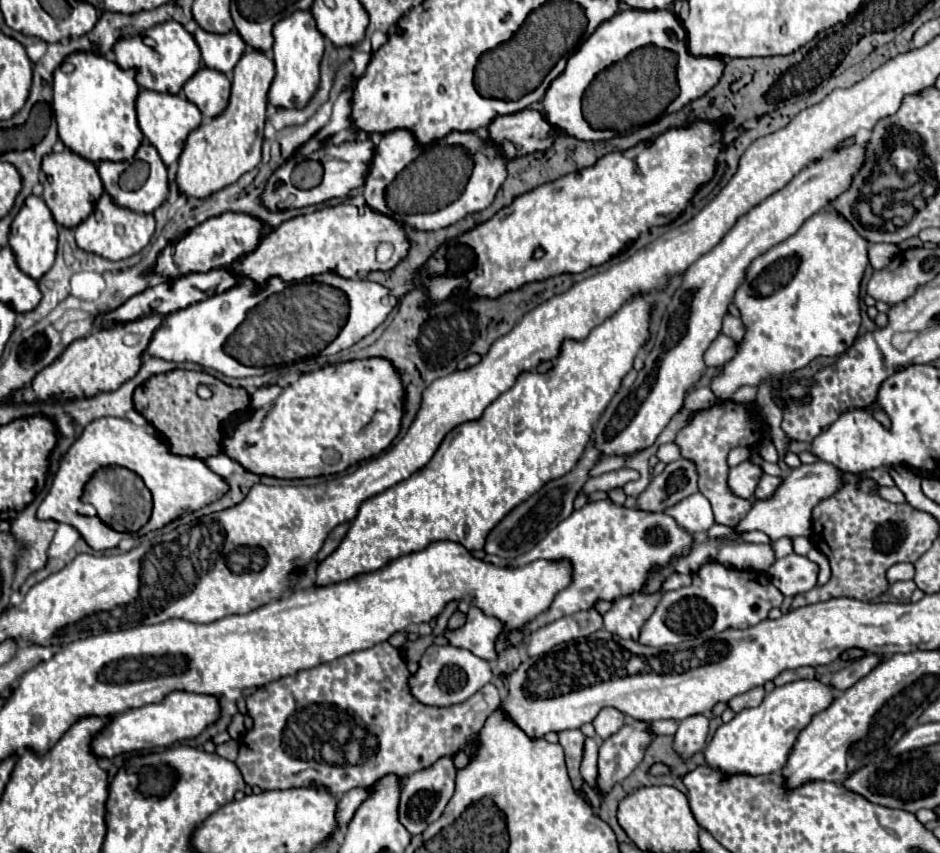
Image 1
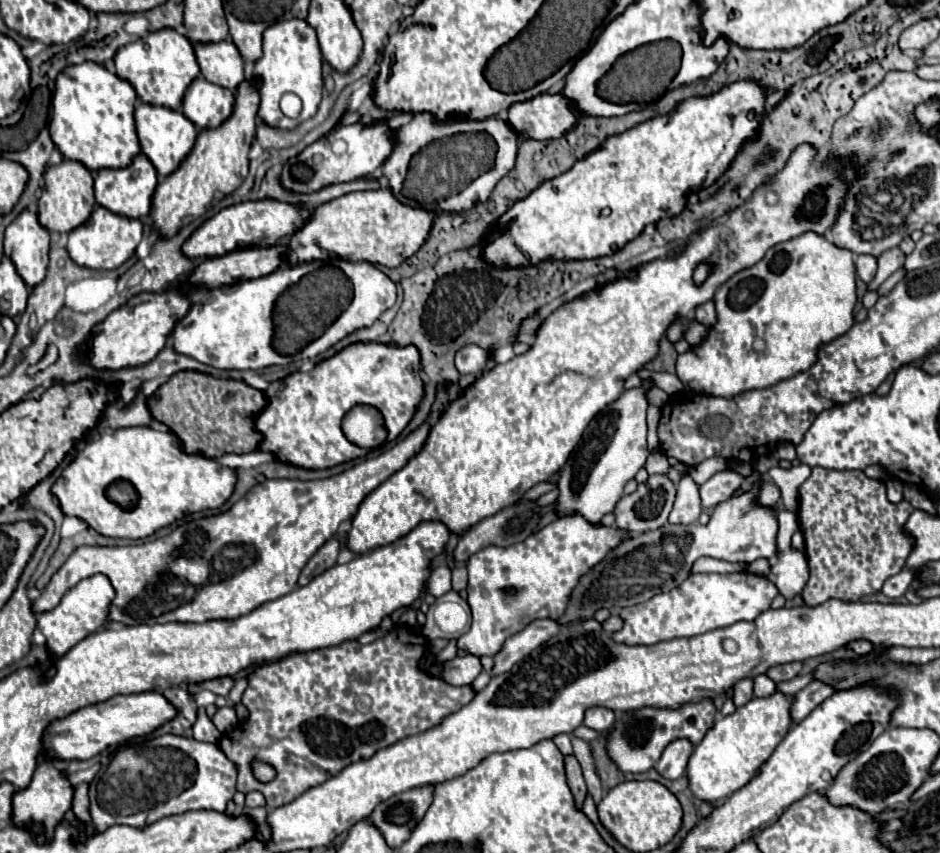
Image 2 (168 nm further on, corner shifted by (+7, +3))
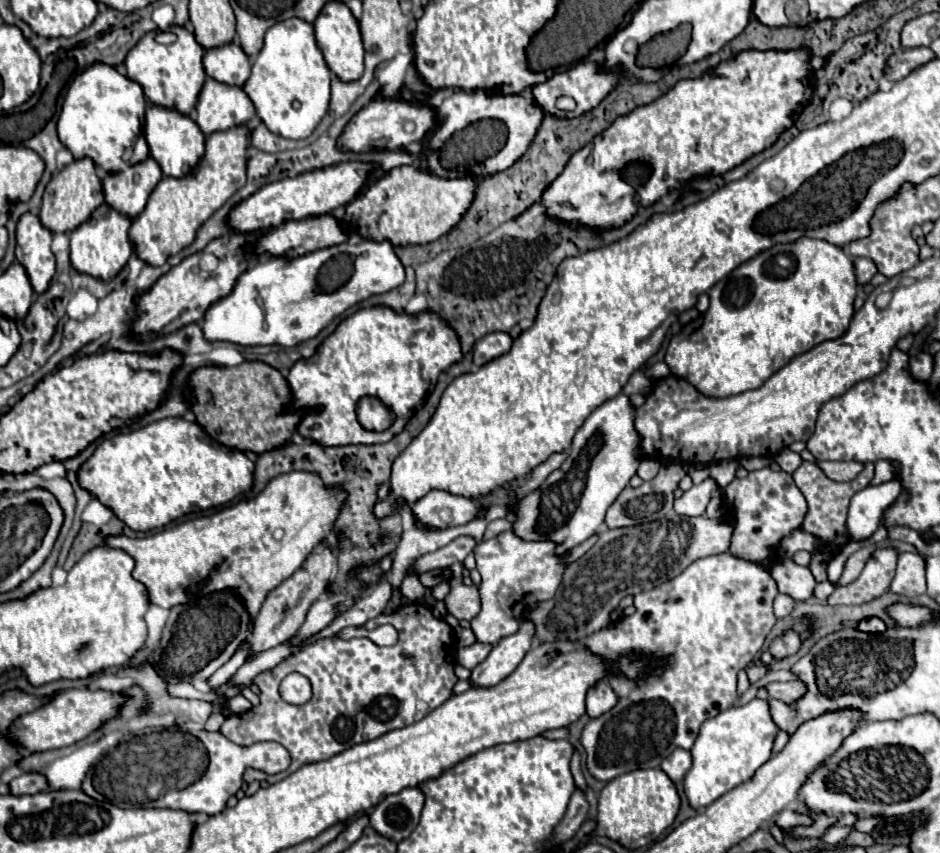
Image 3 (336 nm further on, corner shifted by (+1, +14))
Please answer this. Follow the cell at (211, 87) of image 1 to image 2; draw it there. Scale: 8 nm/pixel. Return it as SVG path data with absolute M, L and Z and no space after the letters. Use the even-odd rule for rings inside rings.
M196 77L184 93L182 113L196 127L218 127L230 117L234 107L234 93L216 83Z

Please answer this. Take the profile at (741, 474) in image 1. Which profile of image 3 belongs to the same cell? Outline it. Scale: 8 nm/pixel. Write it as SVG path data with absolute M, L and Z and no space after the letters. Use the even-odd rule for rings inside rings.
M708 478L702 484L686 490L680 498L676 498L674 510L680 516L702 516L712 496L722 496L722 488L712 478Z

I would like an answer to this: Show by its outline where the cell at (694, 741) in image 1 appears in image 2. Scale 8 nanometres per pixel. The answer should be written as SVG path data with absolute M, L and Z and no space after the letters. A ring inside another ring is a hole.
M676 739L676 741L672 741L664 749L660 761L656 763L658 773L662 777L666 777L666 779L678 779L678 777L682 777L684 771L686 771L688 759L692 755L692 749L694 749L694 745L688 739Z

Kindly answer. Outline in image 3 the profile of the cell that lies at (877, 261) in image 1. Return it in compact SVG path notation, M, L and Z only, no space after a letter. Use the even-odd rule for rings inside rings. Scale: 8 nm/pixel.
M856 258L854 260L854 268L856 268L856 280L858 280L860 288L866 286L872 280L872 276L878 272L874 262L868 260L868 258Z

